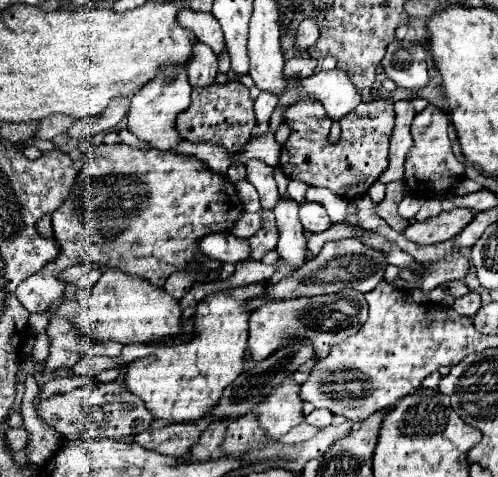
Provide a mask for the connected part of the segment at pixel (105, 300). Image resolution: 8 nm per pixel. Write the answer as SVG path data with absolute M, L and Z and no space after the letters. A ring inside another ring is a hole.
M106 270L90 296L80 300L80 312L74 318L74 328L86 336L116 340L120 344L146 344L158 338L170 338L182 332L182 308L174 296L144 278L124 274L120 270Z

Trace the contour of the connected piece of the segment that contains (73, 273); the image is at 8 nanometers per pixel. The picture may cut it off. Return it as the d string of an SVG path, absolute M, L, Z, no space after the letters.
M78 264L68 267L62 272L64 276L64 284L72 284L72 282L78 282L84 274L89 273L96 264Z

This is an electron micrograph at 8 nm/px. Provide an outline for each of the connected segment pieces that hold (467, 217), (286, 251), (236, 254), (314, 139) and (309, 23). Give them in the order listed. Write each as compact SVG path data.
M468 208L440 212L434 218L410 224L404 230L404 236L416 244L422 244L422 246L440 244L440 242L452 240L456 234L460 234L466 228L466 224L472 222L472 218L474 218L474 212Z
M280 196L274 214L280 232L276 248L284 262L292 268L300 268L306 262L306 236L298 218L298 204L290 196Z
M220 232L220 234L208 234L200 240L200 250L208 258L216 258L220 262L246 262L252 260L252 248L248 240L236 238L230 232Z
M374 98L362 102L348 116L340 118L342 138L338 144L328 142L332 118L324 112L320 102L300 100L286 110L286 122L292 128L288 142L282 146L280 168L290 180L300 180L308 186L322 186L342 196L344 200L360 198L388 168L388 144L394 128L394 100Z
M306 18L300 22L300 28L298 28L298 36L296 36L296 46L300 50L308 50L320 36L320 30L318 30L318 24L312 20L312 18Z

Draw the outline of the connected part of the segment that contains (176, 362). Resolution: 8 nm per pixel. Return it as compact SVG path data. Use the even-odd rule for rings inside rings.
M250 284L206 296L196 306L196 336L190 342L158 344L150 356L128 364L126 388L144 400L154 420L186 424L210 416L210 408L216 406L224 388L244 372L250 316L246 302L262 292L264 284Z

